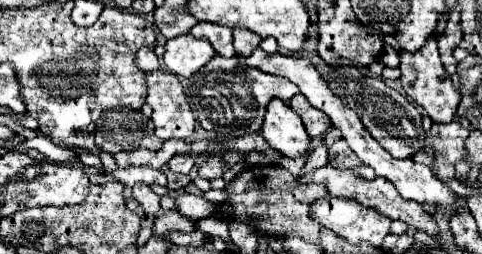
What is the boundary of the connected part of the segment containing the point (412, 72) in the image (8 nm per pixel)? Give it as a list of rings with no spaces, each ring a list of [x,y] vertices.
[[[426,39],[426,45],[422,49],[414,51],[414,53],[402,51],[402,55],[400,55],[400,71],[402,71],[400,81],[402,81],[402,87],[404,87],[406,95],[416,105],[424,107],[424,111],[430,115],[430,119],[434,123],[450,123],[454,119],[456,107],[460,103],[460,93],[452,87],[450,75],[442,67],[436,39]]]

